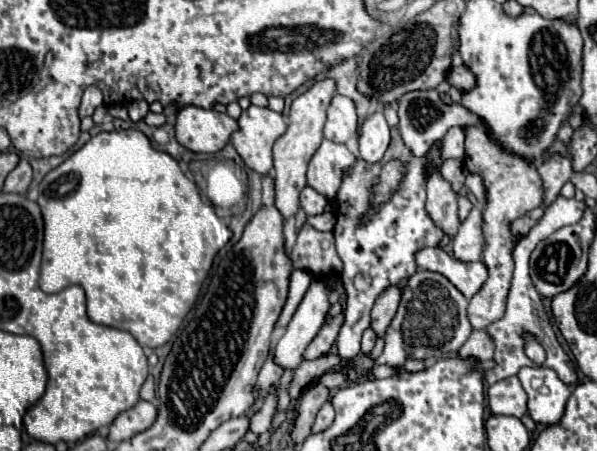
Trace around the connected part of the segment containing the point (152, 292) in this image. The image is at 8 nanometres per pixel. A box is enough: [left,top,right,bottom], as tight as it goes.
[38,129,232,347]

